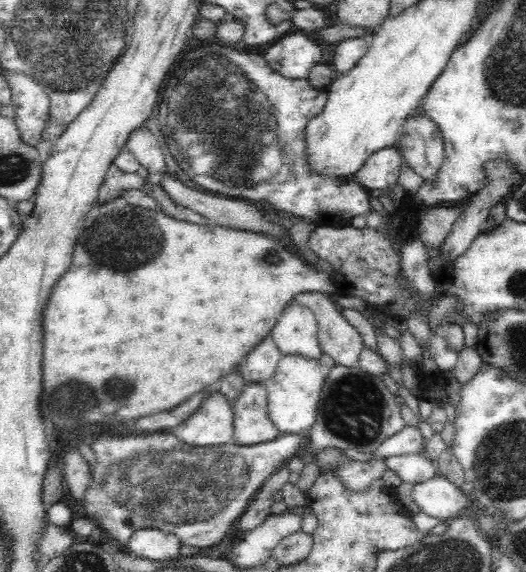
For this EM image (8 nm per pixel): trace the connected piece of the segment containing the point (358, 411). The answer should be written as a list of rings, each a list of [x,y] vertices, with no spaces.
[[[335,364],[326,373],[315,424],[307,432],[308,444],[315,451],[347,448],[372,453],[377,446],[397,434],[405,425],[395,395],[378,376],[361,370],[358,364],[353,367]]]

